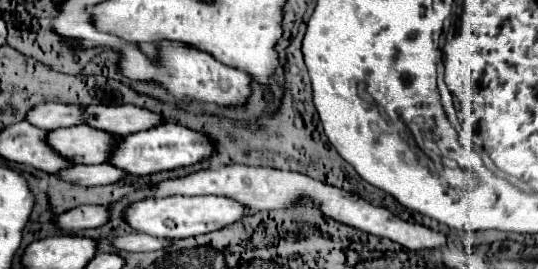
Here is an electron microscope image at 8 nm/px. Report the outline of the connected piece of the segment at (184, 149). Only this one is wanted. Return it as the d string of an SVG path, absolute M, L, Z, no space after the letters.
M162 123L162 125L156 125L146 131L138 131L138 133L124 135L124 137L114 137L114 147L110 151L108 163L130 175L150 175L150 173L178 169L184 165L198 163L200 159L204 159L212 153L214 153L214 145L204 133L186 129L182 125Z

